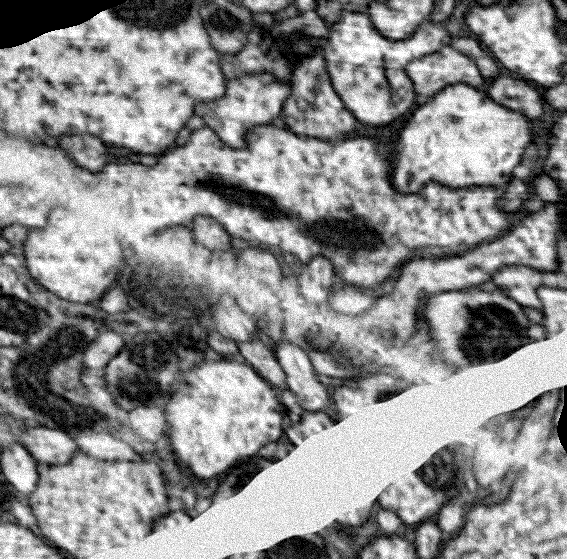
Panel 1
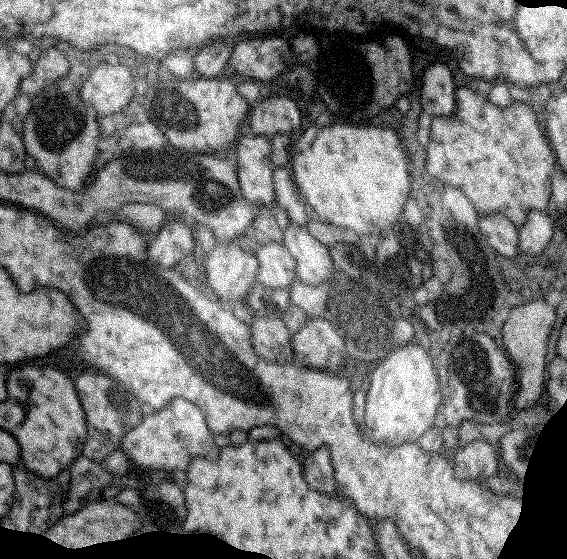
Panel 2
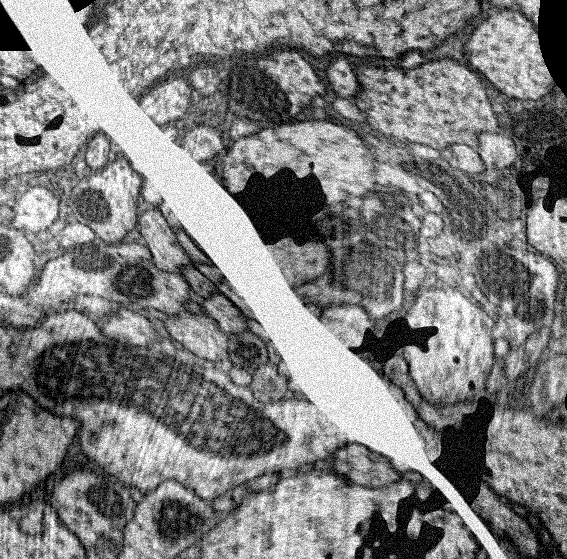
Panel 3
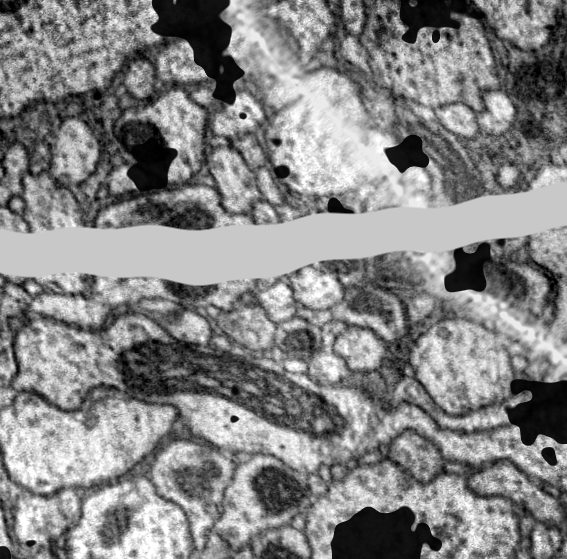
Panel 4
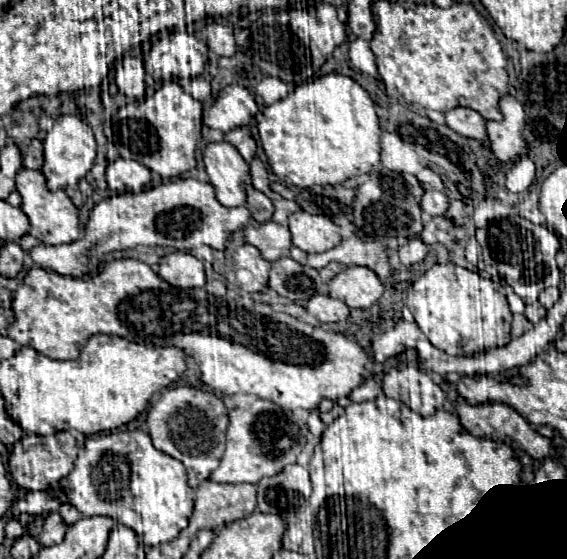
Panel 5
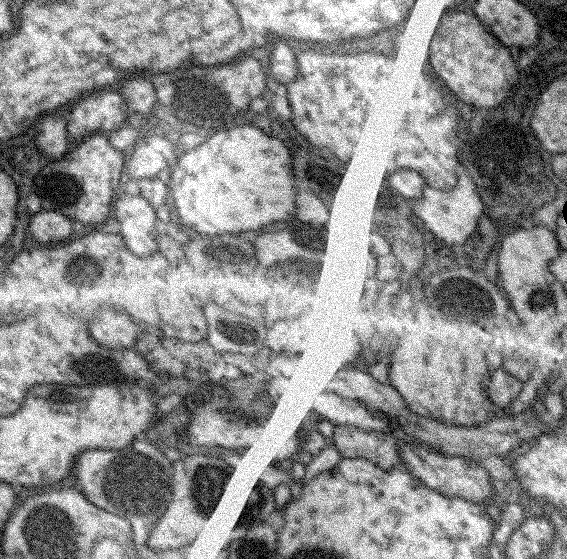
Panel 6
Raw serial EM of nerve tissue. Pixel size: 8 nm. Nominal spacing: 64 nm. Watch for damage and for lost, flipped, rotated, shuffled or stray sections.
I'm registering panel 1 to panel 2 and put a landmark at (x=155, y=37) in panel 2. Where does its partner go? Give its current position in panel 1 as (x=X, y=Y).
(x=479, y=532)

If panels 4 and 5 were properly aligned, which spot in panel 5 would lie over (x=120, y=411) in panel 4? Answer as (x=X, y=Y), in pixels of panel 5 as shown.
(x=120, y=359)

